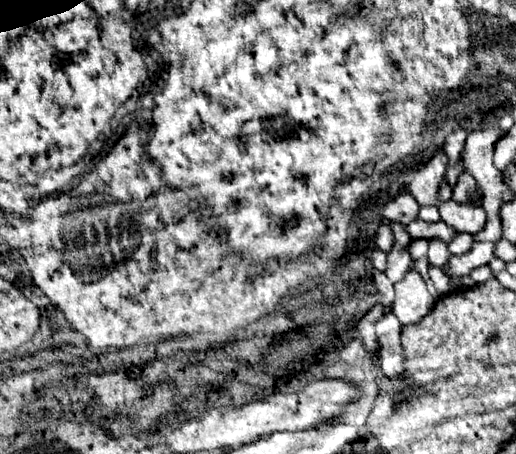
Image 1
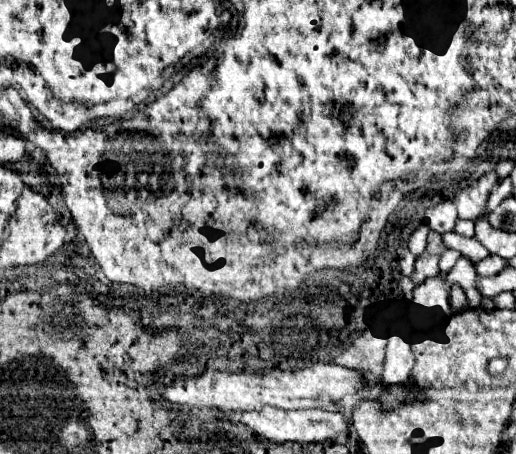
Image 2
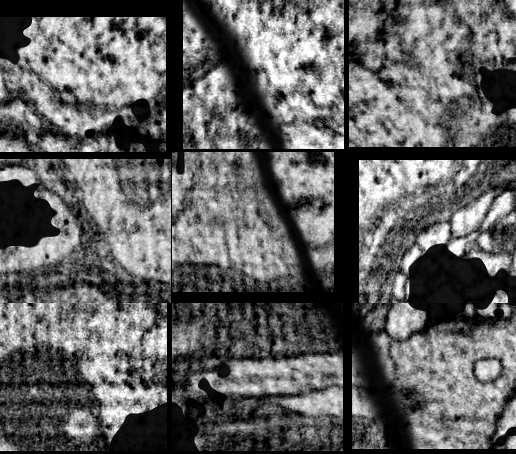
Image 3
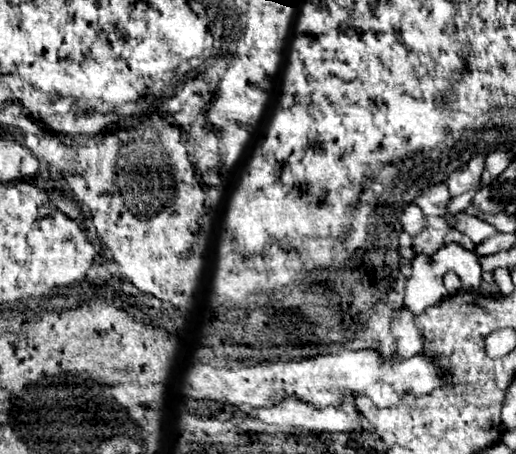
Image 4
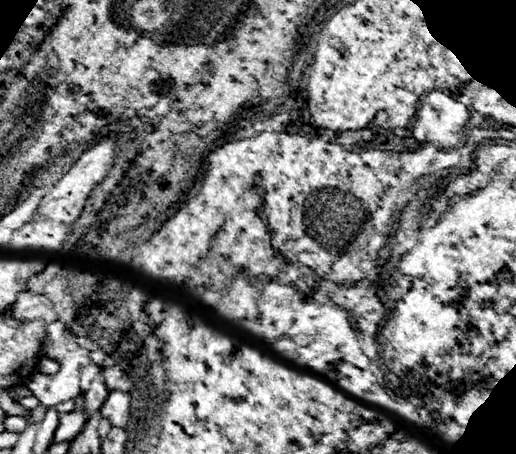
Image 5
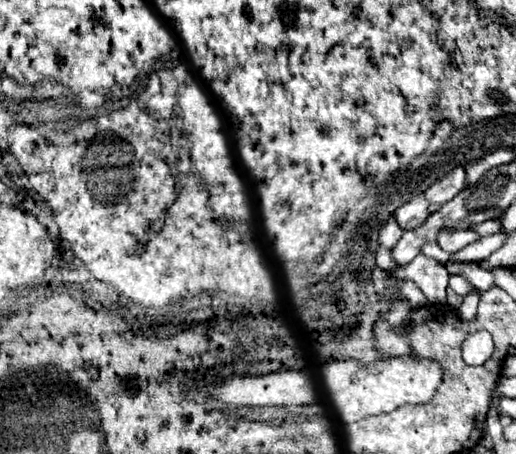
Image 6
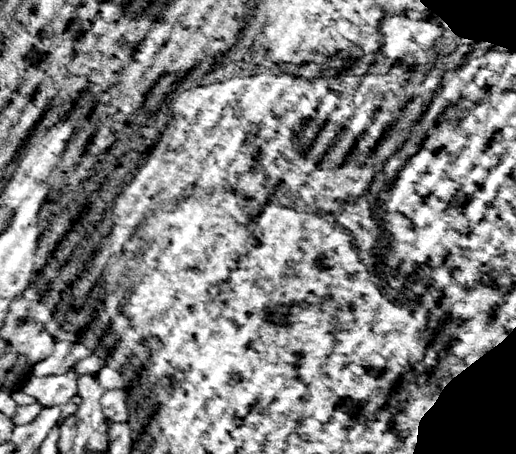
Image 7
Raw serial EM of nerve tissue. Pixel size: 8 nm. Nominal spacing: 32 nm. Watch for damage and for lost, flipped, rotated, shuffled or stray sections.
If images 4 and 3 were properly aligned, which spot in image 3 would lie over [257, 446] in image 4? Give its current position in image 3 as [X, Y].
[293, 437]

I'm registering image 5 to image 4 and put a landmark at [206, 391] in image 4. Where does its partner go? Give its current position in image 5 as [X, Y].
[87, 164]

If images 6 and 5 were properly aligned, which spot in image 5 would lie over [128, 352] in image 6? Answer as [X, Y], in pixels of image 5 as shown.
[192, 104]

